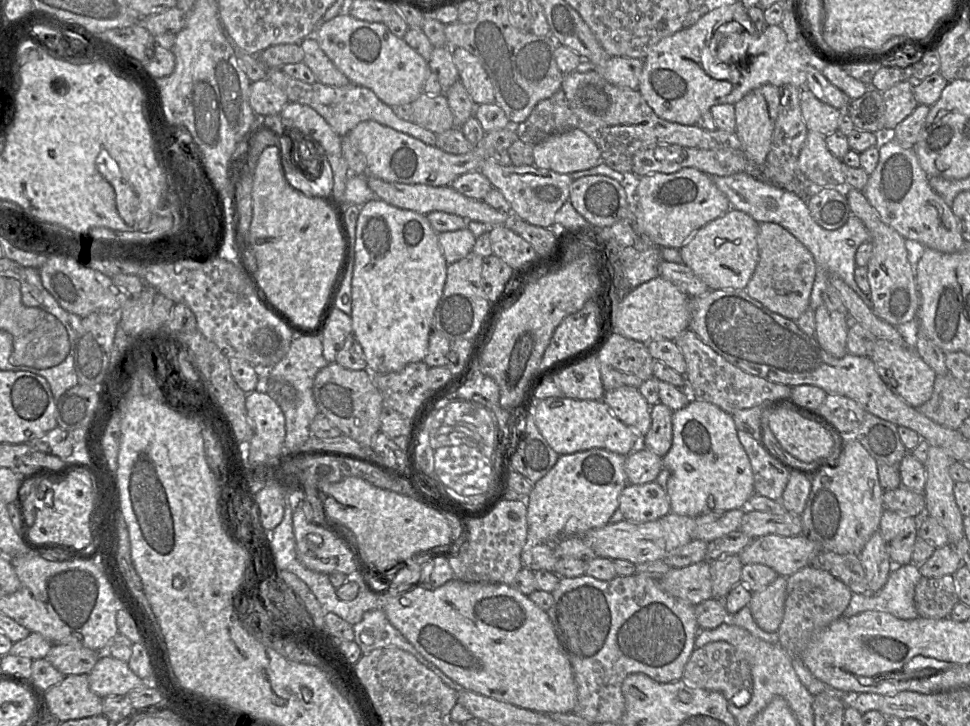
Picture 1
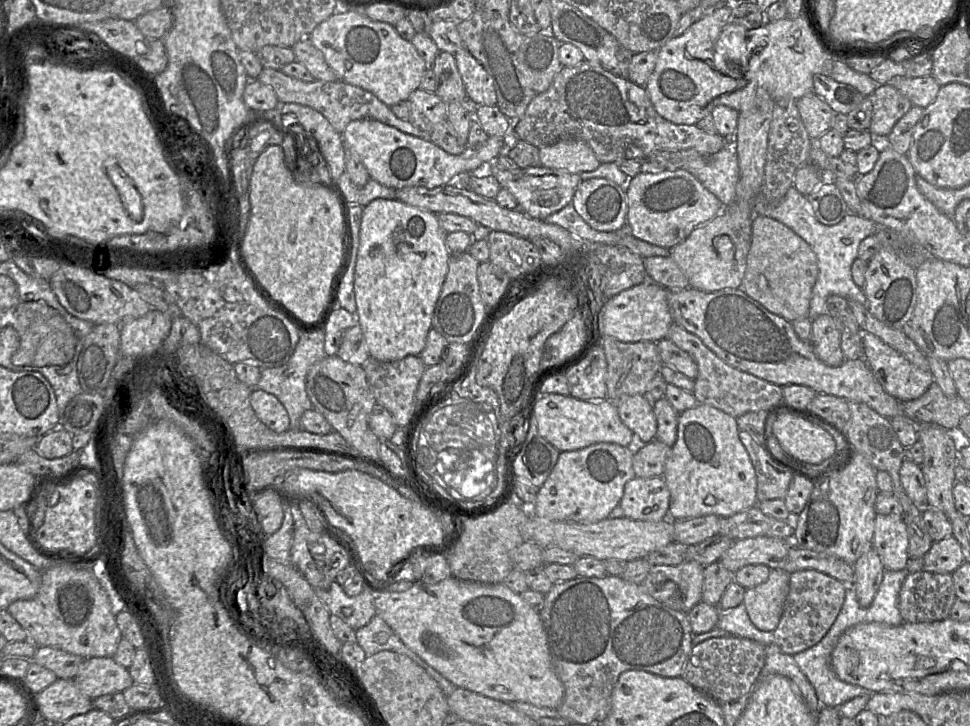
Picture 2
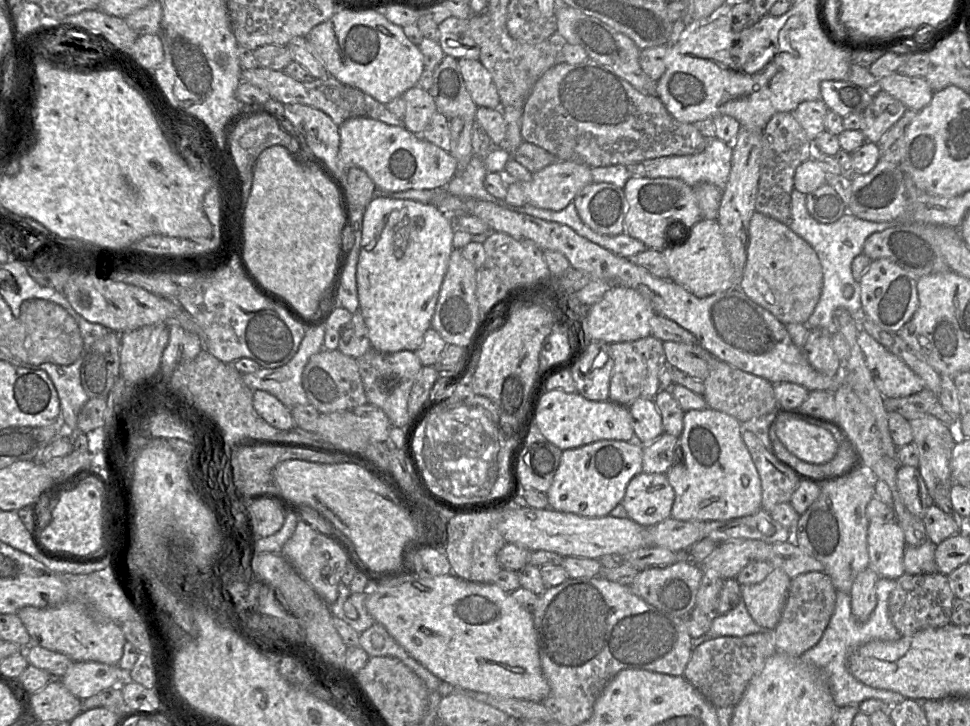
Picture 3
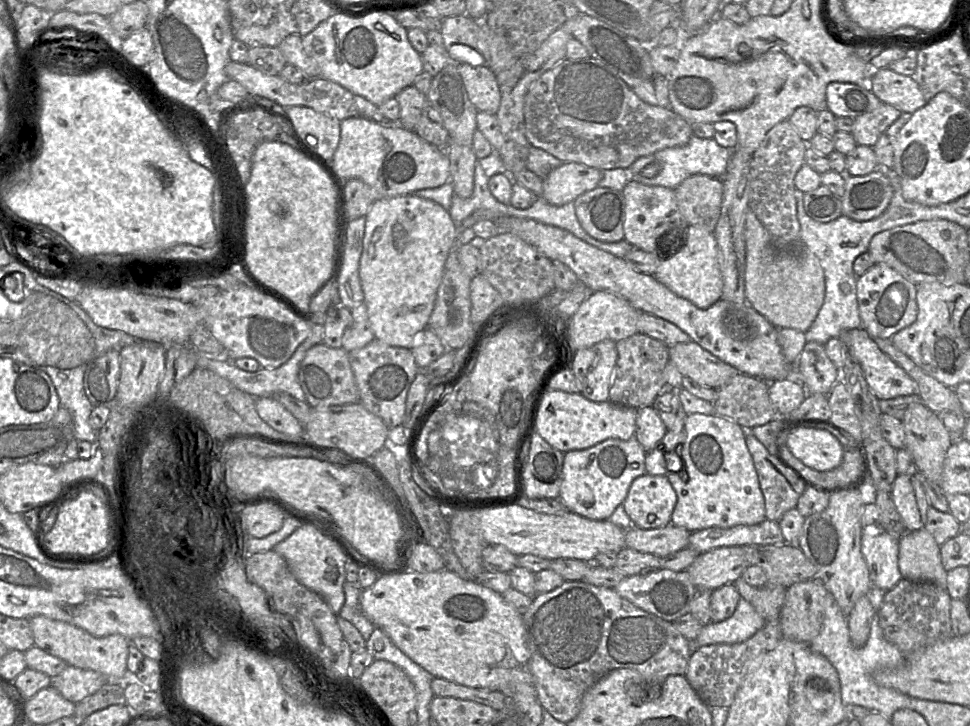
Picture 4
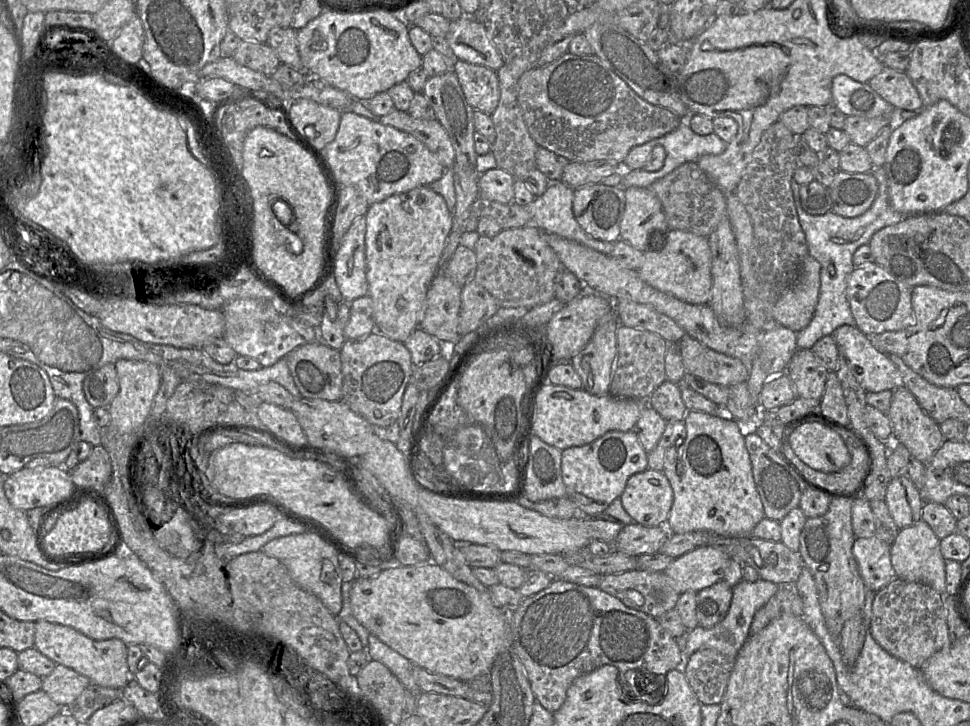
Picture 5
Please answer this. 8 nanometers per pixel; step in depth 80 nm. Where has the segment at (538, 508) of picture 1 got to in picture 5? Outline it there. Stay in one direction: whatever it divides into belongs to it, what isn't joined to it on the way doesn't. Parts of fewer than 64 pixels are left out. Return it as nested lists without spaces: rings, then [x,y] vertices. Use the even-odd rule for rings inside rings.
[[[634,428],[627,432],[608,431],[595,441],[578,447],[570,447],[562,451],[561,473],[566,488],[567,498],[574,502],[579,513],[595,516],[604,513],[606,508],[621,496],[628,479],[648,469],[647,452],[641,446]]]

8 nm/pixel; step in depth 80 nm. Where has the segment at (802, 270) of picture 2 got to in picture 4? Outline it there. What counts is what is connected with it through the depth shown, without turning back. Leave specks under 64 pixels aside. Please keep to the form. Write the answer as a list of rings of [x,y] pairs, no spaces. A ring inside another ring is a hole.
[[[752,210],[746,213],[745,239],[744,293],[747,303],[776,328],[791,328],[805,333],[815,320],[825,296],[825,277],[819,259],[801,242],[790,249],[777,248],[775,240]]]

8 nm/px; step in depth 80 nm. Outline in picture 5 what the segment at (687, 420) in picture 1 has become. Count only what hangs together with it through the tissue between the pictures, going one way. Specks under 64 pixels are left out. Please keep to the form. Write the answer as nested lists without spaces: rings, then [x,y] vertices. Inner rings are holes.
[[[694,410],[687,411],[683,422],[686,436],[677,449],[676,462],[668,465],[667,451],[664,456],[664,470],[662,472],[673,490],[673,504],[666,528],[671,534],[707,532],[723,537],[749,537],[765,515],[753,479],[751,460],[744,440],[744,426],[724,412],[710,415]]]

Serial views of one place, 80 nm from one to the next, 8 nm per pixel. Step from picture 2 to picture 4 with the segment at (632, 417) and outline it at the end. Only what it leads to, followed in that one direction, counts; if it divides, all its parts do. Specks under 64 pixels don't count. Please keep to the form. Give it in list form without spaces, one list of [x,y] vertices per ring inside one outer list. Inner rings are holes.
[[[652,406],[637,409],[635,437],[646,453],[658,444],[667,431]]]

